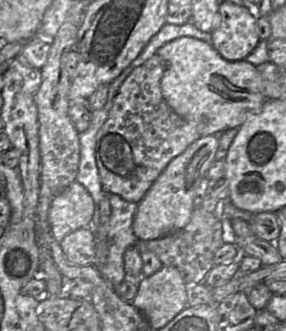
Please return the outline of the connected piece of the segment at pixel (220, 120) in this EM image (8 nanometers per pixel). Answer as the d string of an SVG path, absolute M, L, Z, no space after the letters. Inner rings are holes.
M179 37L157 50L166 62L161 91L166 103L183 119L193 123L201 136L239 128L248 113L259 111L266 97L258 67L247 62L228 61L209 43L193 37Z

